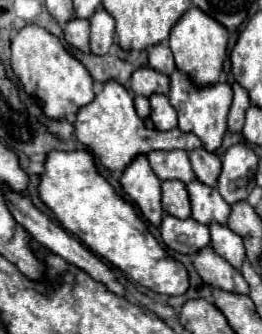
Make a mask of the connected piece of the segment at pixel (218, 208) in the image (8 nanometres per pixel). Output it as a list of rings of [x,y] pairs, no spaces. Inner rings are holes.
[[[193,179],[191,183],[187,183],[187,191],[191,197],[191,217],[199,223],[227,223],[227,217],[231,213],[231,205],[219,195],[219,191],[215,191],[215,187],[201,183],[199,179]]]

